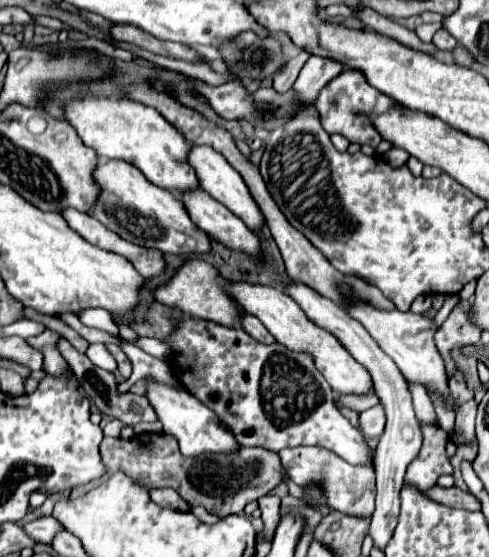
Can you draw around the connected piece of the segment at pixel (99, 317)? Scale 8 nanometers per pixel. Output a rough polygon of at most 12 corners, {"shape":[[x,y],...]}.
{"shape":[[104,308],[80,310],[76,316],[90,328],[118,336],[118,326]]}

